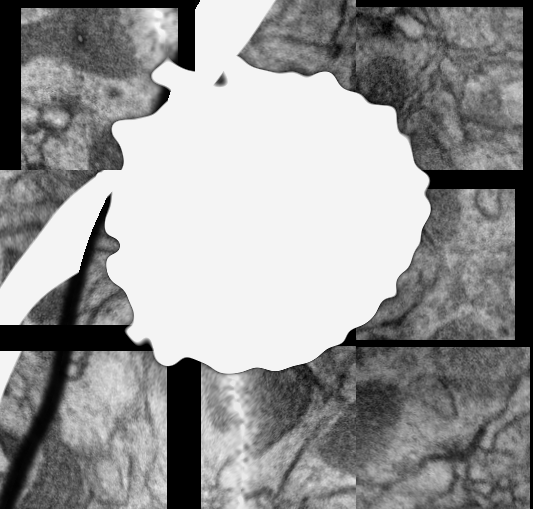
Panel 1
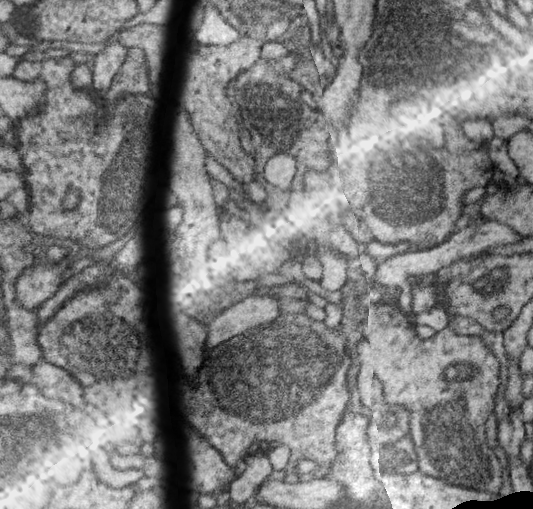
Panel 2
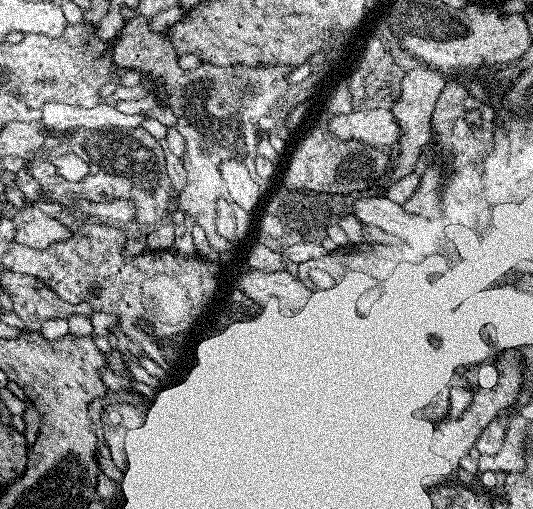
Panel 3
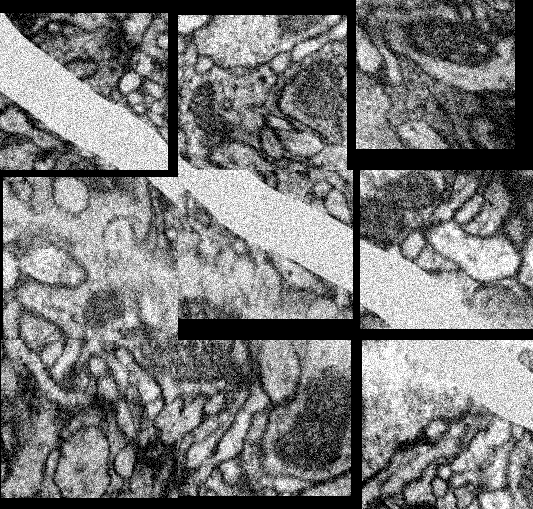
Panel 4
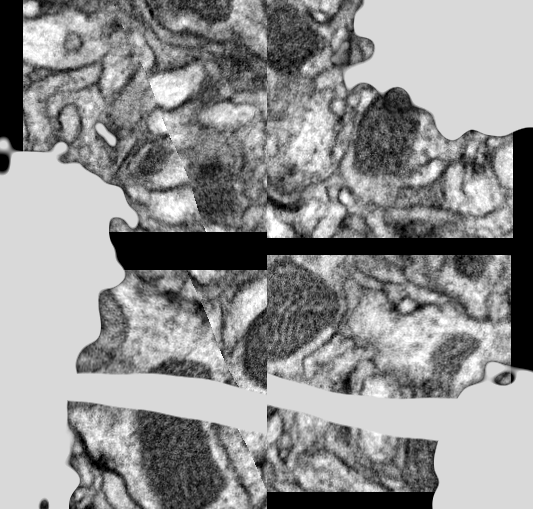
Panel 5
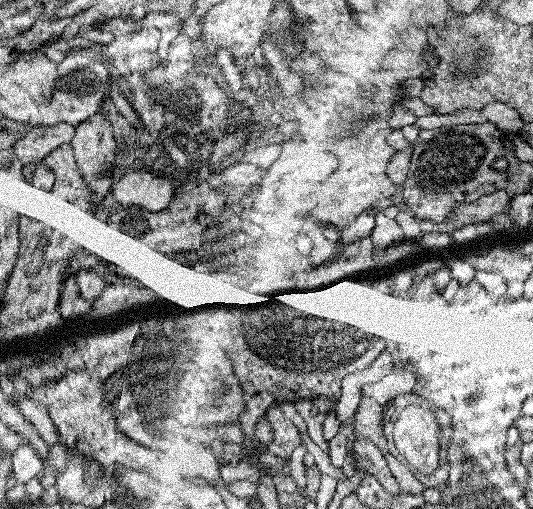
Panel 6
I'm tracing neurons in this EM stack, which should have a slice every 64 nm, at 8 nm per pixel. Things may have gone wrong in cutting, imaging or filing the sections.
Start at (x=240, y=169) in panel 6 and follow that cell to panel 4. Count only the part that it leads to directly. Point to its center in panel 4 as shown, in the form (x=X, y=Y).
(x=302, y=143)

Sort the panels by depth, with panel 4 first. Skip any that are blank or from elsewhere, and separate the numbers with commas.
4, 3, 6, 5, 1, 2

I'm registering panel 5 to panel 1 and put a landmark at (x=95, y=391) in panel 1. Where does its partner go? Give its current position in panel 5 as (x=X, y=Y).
(x=383, y=326)

